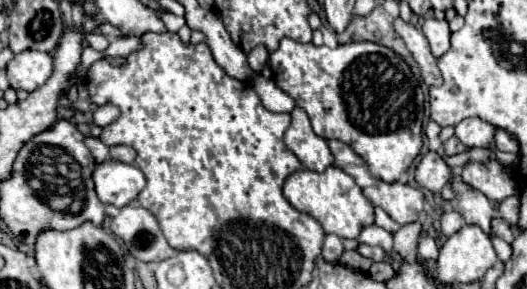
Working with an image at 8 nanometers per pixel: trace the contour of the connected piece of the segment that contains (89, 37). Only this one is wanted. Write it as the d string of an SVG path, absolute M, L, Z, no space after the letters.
M87 32L87 34L85 34L85 40L87 40L89 46L95 48L95 50L105 50L105 48L109 46L109 38L105 38L105 36L97 34L97 32Z

